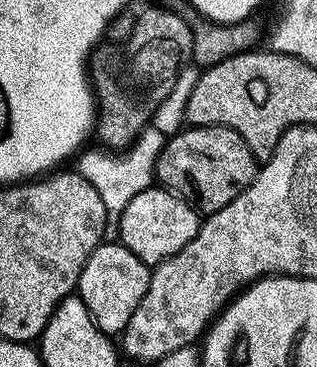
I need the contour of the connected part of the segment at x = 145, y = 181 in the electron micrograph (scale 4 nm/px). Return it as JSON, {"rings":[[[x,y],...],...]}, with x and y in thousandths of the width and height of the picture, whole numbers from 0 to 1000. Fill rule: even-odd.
{"rings":[[[467,341],[448,354],[426,387],[416,390],[407,409],[385,417],[341,417],[300,406],[271,403],[259,409],[240,431],[237,450],[240,474],[249,474],[293,510],[319,537],[325,561],[331,564],[328,605],[350,619],[372,616],[379,591],[394,575],[394,561],[407,559],[407,548],[451,523],[464,510],[479,507],[486,496],[486,469],[495,428],[505,422],[508,406],[524,390],[524,365],[489,349],[489,341]]]}

